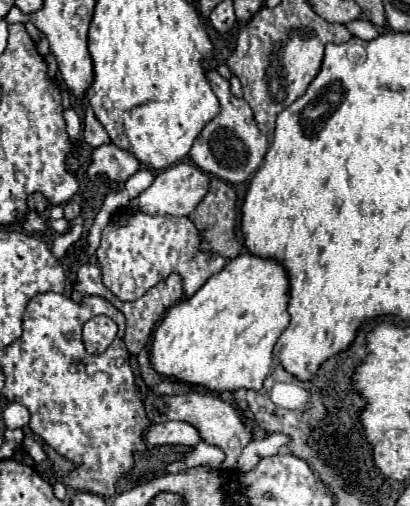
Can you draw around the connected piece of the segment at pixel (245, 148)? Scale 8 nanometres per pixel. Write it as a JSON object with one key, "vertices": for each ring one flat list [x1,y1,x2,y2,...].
{"vertices":[[208,70,206,76,208,76,208,82,212,84,214,94,218,96,220,114,204,126,204,130,200,132,200,136,196,138,196,142,190,150,190,158,200,170,204,170,208,174,214,174,214,176,218,176,226,182,238,184,238,182,248,180,258,170,258,166,262,164,264,154,268,150,268,140,258,130,250,106,242,98,234,98,230,94,228,80,222,78,216,70]]}

